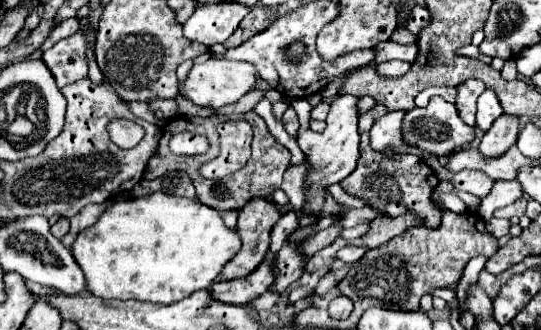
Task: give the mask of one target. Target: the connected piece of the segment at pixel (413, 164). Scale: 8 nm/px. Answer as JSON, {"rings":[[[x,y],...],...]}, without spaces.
{"rings":[[[379,102],[369,112],[361,114],[361,158],[359,158],[357,168],[353,170],[353,174],[343,178],[339,184],[347,194],[351,194],[355,198],[361,198],[365,204],[369,204],[373,208],[379,208],[387,216],[399,216],[405,210],[413,210],[413,212],[417,212],[419,216],[425,218],[427,228],[437,228],[439,222],[441,222],[441,212],[431,202],[431,192],[439,184],[439,178],[437,178],[435,170],[431,170],[417,156],[385,158],[385,154],[373,150],[371,144],[369,144],[369,130],[383,114],[387,114],[387,110]]]}

